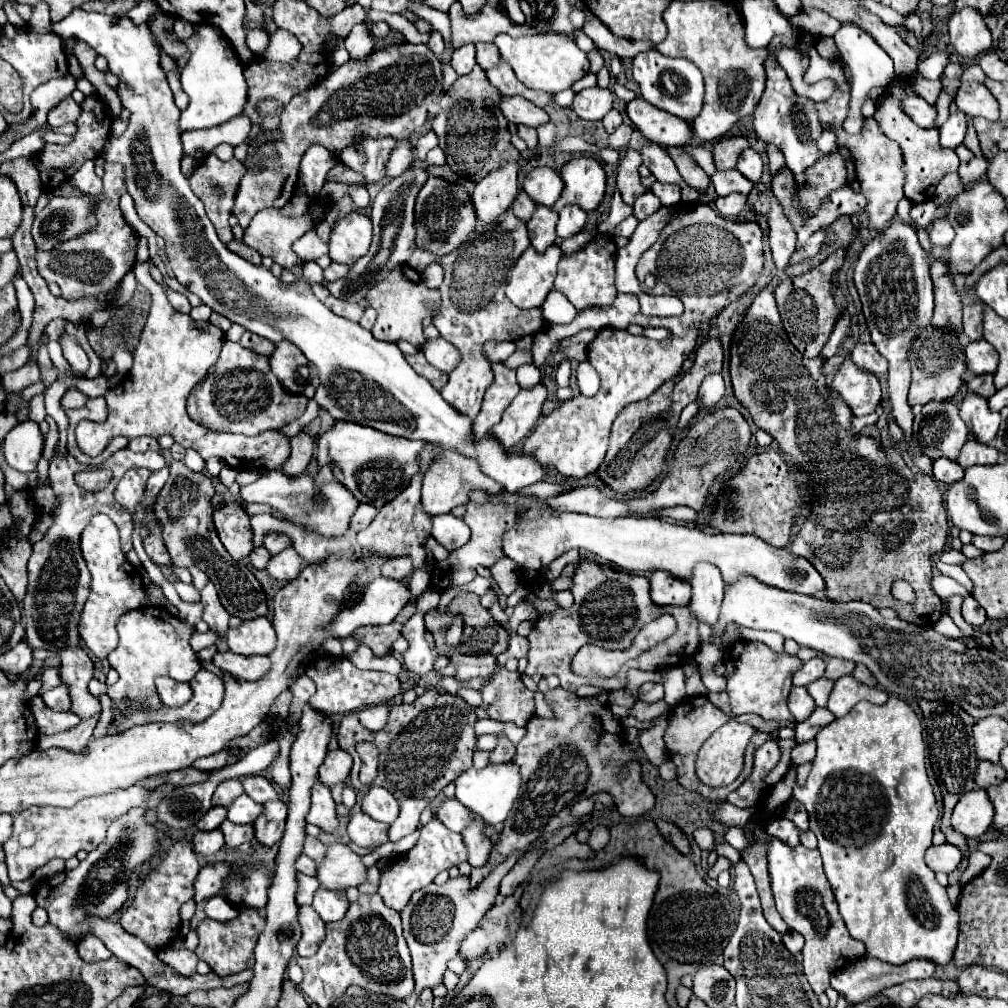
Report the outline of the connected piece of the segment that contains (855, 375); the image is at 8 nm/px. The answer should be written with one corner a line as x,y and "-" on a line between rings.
845,355
829,389
837,391
847,401
853,415
873,413
883,395
879,379
871,371
857,367
849,355

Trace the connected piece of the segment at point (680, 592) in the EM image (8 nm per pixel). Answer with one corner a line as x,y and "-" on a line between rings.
653,571
649,575
651,599
657,605
687,605
691,599
689,581
677,579
667,571

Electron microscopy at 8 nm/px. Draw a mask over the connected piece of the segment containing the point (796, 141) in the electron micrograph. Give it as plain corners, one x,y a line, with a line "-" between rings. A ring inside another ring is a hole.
769,57
765,61
765,73
767,73
765,91
763,91
759,103
757,103
755,111
753,111
755,133
757,133
757,137
761,141
779,147
779,151
785,155
787,167
795,173
797,183
803,183
805,181
803,171
823,157
815,147
815,141
821,135
823,127
821,127
821,123
819,123
817,115
815,115
813,105
811,103
807,105
807,99
801,99
801,97
797,97
793,93
785,71
779,67
779,63
773,57

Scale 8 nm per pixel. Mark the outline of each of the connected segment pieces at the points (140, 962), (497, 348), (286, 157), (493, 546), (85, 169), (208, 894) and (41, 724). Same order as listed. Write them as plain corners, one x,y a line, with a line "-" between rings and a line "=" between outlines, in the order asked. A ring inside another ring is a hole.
89,915
89,925
93,927
93,935
97,935
99,939
103,939
103,943
109,947
109,951
119,957
121,961
133,965
135,969
141,971
141,975
145,977
145,983
159,989
159,991
169,991
171,995
187,995
191,991
197,991
197,989
217,989
217,987
233,987
237,983
245,983
245,981
251,981
253,977
253,971
251,969
245,969
241,973
235,973
235,975
227,975
227,977
217,977
215,973
207,973
207,975
191,975
191,977
181,977
175,969
171,969
169,965
165,965
157,955
155,951
151,951
141,939
125,933
121,929
119,923
115,923
113,919
97,919
97,915
=
511,341
487,343
487,345
485,345
485,353
499,353
499,359
507,359
515,349
517,349
517,347
515,347
515,343
511,343
=
393,45
385,51
375,51
365,63
347,61
337,71
327,75
321,83
295,95
285,109
279,111
281,125
279,137
271,143
265,143
267,149
253,147
247,153
247,173
241,179
239,193
235,199
233,215
239,219
239,225
249,227
257,211
267,207
285,207
293,197
299,173
299,161
307,147
319,143
337,155
347,147
355,135
365,133
371,137
409,137
427,121
427,107
441,97
443,91
443,71
441,61
427,45
-
277,153
279,163
275,169
253,171
259,155
=
467,503
467,513
463,515
463,521
473,521
473,537
461,549
451,551
449,557
445,561
441,561
441,567
433,569
429,587
435,589
435,591
447,591
447,589
453,589
453,587
461,587
461,585
473,581
473,577
477,575
475,573
477,565
489,567
497,559
501,559
503,557
501,535
503,535
503,531
507,531
515,525
515,519
517,519
517,515
511,507
499,507
499,505
491,505
491,503
485,503
485,505
=
89,159
85,161
77,173
71,175
71,179
75,181
75,185
83,191
83,193
89,193
89,195
99,195
101,193
101,179
95,175
95,159
=
215,863
215,865
205,865
197,879
195,879
195,901
201,903
201,901
207,901
211,899
213,895
217,895
219,891
223,891
225,887
225,879
227,875
231,873
229,865
227,863
=
41,695
33,697
29,705
31,705
31,711
33,711
35,719
37,719
37,727
39,727
41,733
53,735
53,733
71,729
71,727
75,727
79,723
79,719
77,719
77,715
73,715
73,711
67,711
67,713
49,711
49,707
45,707

